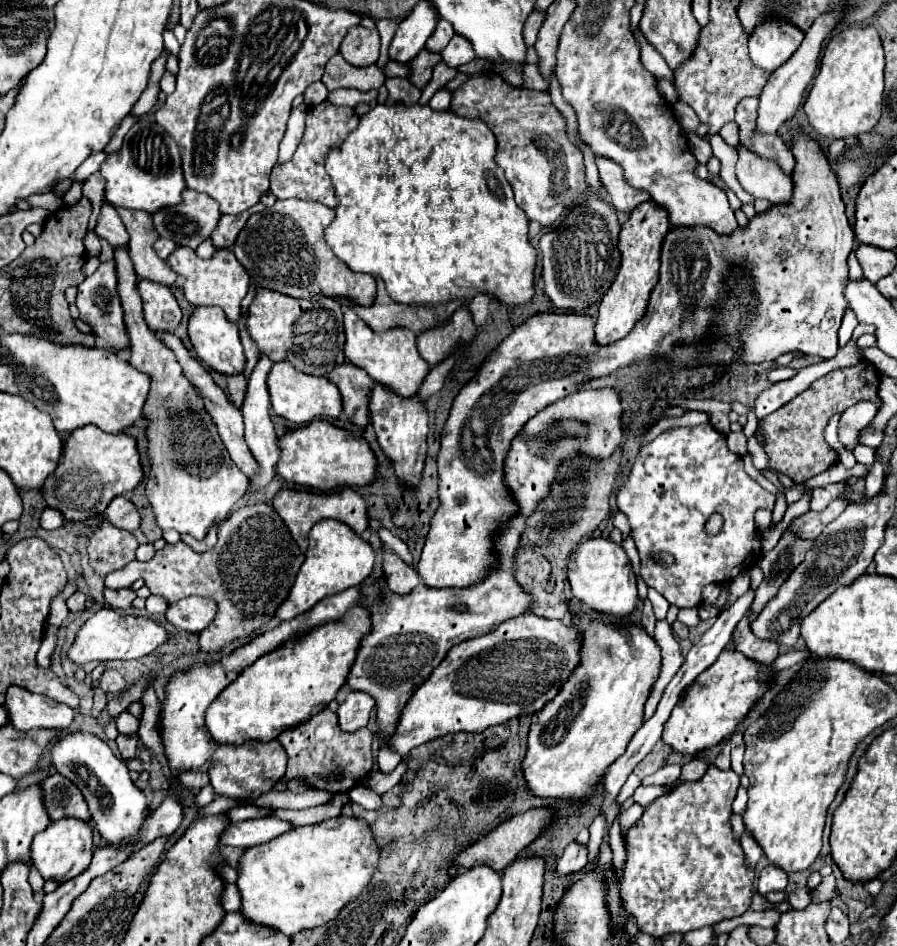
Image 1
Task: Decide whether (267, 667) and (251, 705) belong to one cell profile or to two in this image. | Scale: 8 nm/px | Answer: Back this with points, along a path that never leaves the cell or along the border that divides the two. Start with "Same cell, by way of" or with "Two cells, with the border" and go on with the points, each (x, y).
Same cell, by way of (258, 681)

